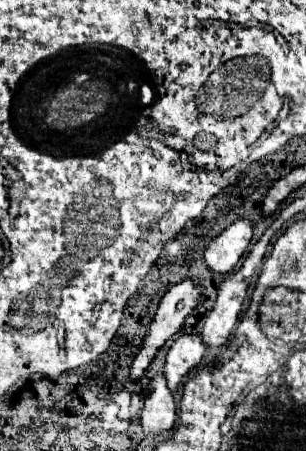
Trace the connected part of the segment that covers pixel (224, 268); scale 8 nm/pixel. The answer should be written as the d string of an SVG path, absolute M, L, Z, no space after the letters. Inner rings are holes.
M248 219L234 221L224 233L220 233L220 237L210 241L204 253L206 267L216 275L230 273L240 261L242 253L246 251L250 239L252 239L252 223Z

